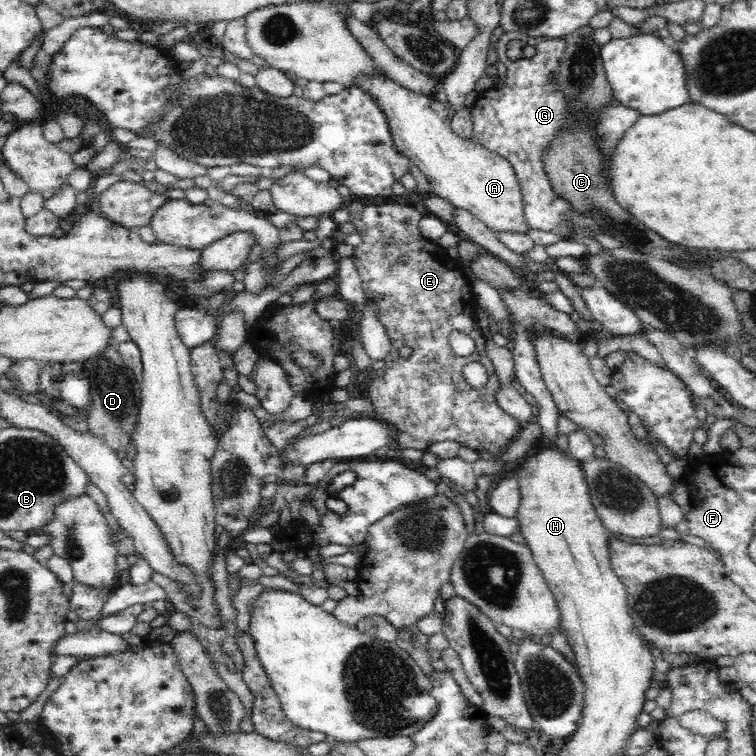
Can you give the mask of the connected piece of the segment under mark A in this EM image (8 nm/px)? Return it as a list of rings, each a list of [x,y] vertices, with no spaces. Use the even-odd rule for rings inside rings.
[[[360,76],[356,87],[376,98],[380,109],[388,119],[392,140],[396,149],[402,151],[426,176],[431,194],[452,203],[455,208],[468,210],[493,232],[526,234],[530,225],[524,217],[524,202],[515,170],[499,154],[476,145],[471,138],[459,138],[453,134],[450,124],[445,123],[430,104],[434,98],[412,92],[400,86],[388,76]]]

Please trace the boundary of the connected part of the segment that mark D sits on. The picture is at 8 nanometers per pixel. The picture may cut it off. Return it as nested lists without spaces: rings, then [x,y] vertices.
[[[112,339],[108,342],[108,348],[103,354],[88,358],[82,362],[86,374],[90,377],[91,384],[91,412],[88,414],[88,433],[92,437],[102,439],[108,449],[116,451],[118,459],[126,458],[126,450],[132,444],[136,431],[136,422],[139,420],[141,404],[141,384],[136,380],[128,366],[124,364],[121,354],[117,351],[117,345]]]

